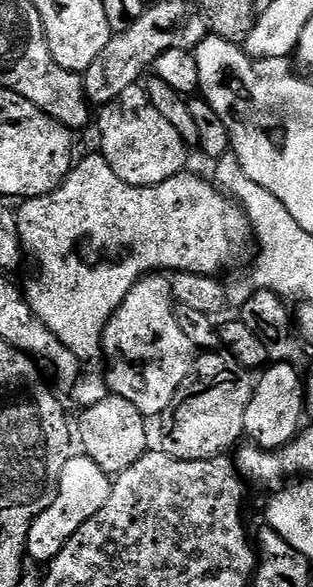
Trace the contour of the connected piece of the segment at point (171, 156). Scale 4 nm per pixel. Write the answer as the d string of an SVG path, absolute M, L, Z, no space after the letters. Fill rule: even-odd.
M141 84L128 87L128 91L120 91L120 95L116 95L116 99L112 99L112 103L101 106L99 113L102 114L99 117L97 114L96 125L98 121L98 137L102 140L100 155L124 183L159 185L179 176L185 170L182 168L186 165L186 152L188 152L186 143L182 142L180 135L176 135L172 123L168 123L168 119L164 119L164 115L160 115L160 111L156 111L156 107L152 107L150 96Z

